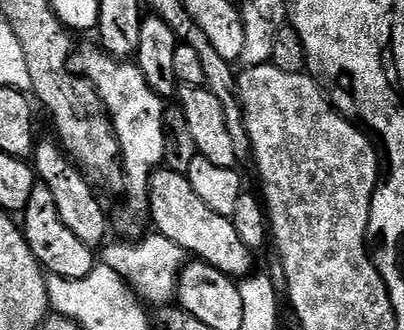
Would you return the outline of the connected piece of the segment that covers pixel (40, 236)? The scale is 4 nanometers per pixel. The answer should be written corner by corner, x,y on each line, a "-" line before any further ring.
37,183
32,193
27,194
28,206
24,209
22,228
24,238
30,251
36,256
40,268
53,273
53,278
63,279
69,283
80,281
98,264
97,254
86,247
70,232
70,227
62,223
62,215
58,215
58,206
54,203
54,195
50,195
50,187

